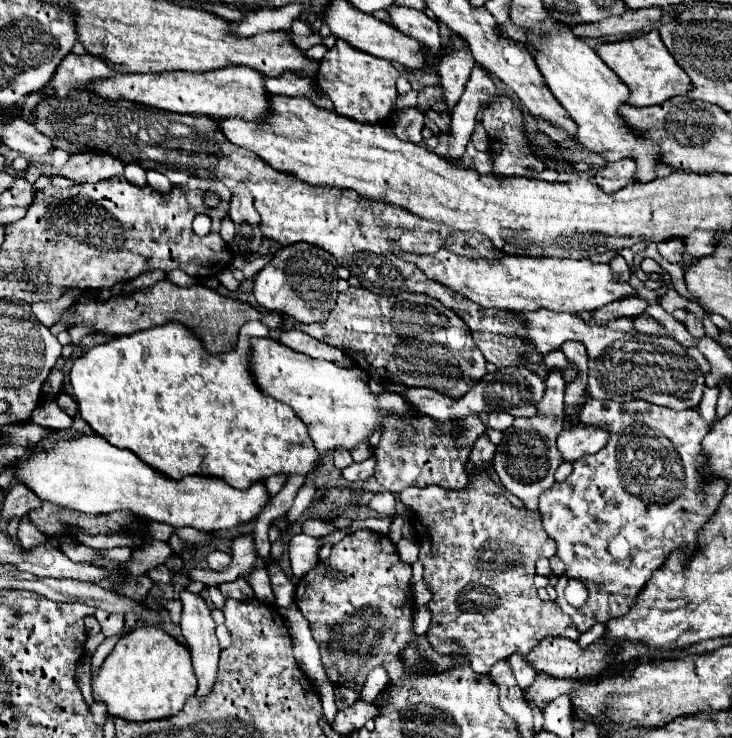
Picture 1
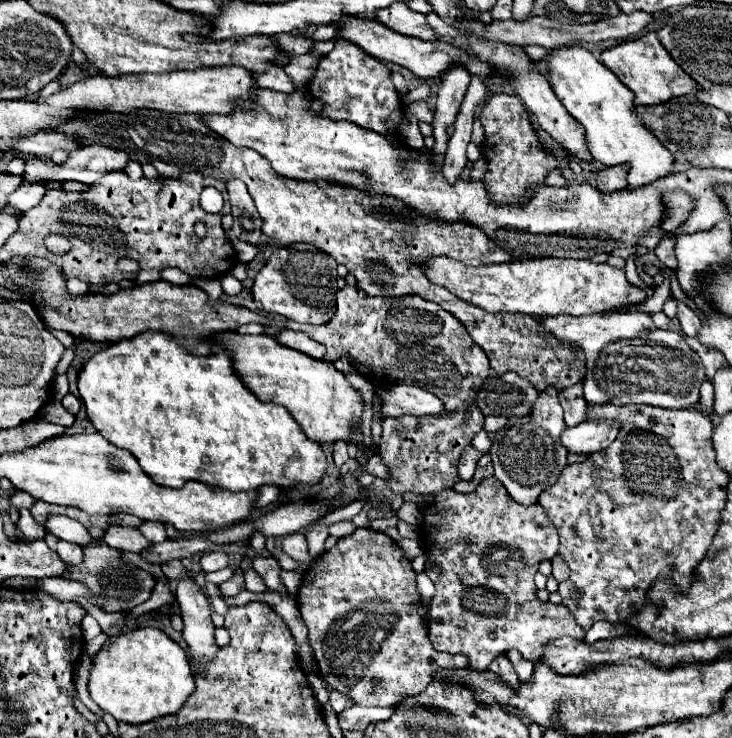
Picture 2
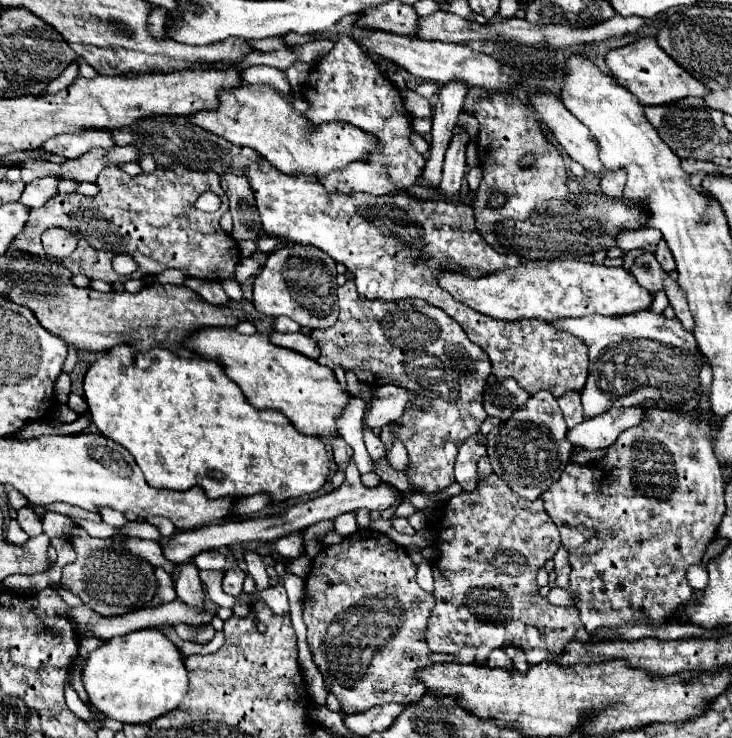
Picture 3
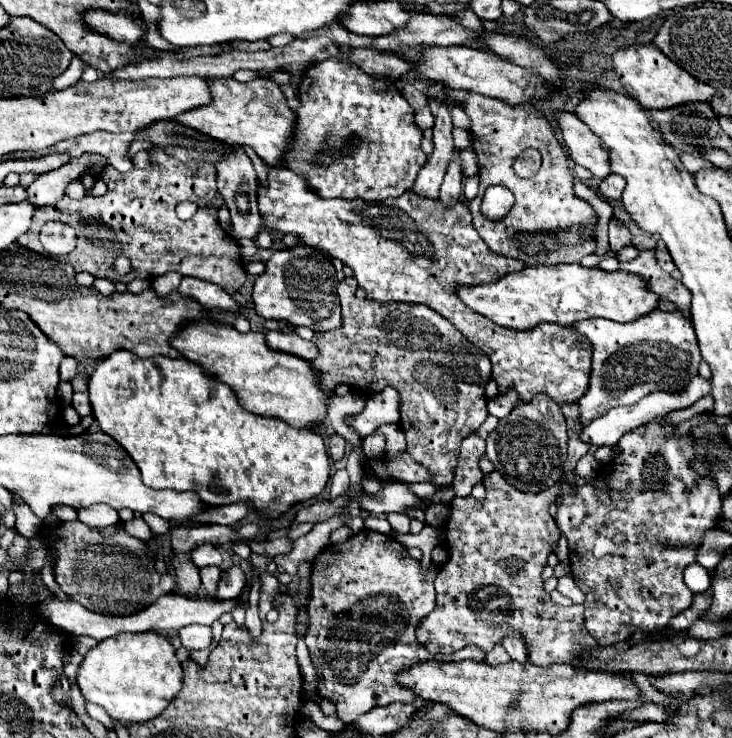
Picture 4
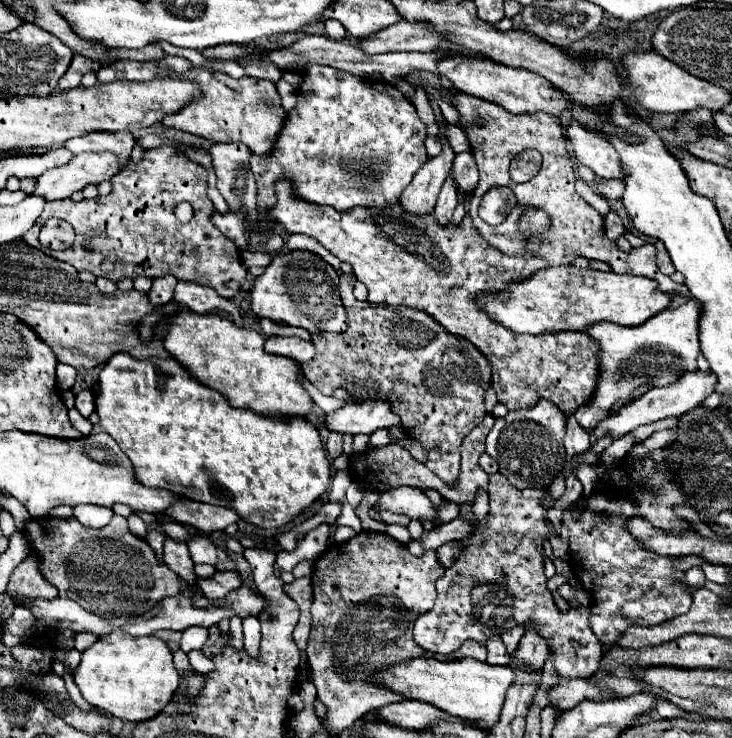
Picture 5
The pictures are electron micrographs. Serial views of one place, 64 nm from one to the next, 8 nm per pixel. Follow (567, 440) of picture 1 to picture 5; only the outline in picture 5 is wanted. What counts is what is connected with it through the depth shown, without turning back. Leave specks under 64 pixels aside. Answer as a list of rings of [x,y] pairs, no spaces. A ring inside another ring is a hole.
[[[700,370],[690,372],[688,376],[684,376],[684,380],[680,380],[680,384],[672,384],[672,388],[652,388],[644,396],[634,400],[632,404],[626,404],[618,412],[606,416],[596,428],[590,430],[590,436],[594,440],[602,440],[602,438],[618,440],[642,424],[650,424],[650,422],[656,422],[656,420],[662,420],[668,416],[686,414],[686,412],[694,410],[702,400],[706,400],[706,396],[710,396],[714,392],[714,384],[716,384],[716,376],[712,376],[712,372],[700,372]]]

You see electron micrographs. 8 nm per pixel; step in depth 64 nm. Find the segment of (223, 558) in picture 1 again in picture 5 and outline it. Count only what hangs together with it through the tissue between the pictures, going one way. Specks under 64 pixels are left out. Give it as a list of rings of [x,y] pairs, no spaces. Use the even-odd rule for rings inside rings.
[[[192,540],[192,544],[188,544],[188,550],[196,564],[218,564],[216,546],[212,540]]]

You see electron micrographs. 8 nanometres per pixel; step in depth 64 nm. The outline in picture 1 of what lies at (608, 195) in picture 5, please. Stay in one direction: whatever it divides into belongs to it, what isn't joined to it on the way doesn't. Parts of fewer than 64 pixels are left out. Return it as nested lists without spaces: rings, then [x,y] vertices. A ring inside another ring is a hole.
[[[622,158],[618,162],[608,162],[604,168],[600,168],[594,176],[596,184],[604,190],[604,192],[616,192],[620,188],[624,188],[626,184],[634,182],[634,174],[636,174],[636,160],[634,158]]]

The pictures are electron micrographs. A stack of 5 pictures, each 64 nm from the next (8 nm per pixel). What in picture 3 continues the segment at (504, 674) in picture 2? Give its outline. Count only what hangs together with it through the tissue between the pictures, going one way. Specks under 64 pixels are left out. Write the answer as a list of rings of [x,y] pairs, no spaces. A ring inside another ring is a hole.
[[[494,650],[488,656],[488,668],[502,668],[502,670],[512,670],[512,660],[506,656],[504,650]]]

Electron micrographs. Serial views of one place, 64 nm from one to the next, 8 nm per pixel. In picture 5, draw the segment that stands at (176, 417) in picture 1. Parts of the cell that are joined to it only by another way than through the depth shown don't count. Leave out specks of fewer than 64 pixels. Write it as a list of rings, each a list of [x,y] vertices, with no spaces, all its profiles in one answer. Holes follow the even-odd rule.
[[[126,352],[114,354],[98,376],[96,412],[100,416],[100,426],[132,460],[136,476],[144,486],[164,488],[196,502],[230,506],[240,518],[262,528],[288,524],[330,486],[330,462],[318,430],[306,418],[282,422],[260,418],[244,408],[234,408],[222,392],[198,382],[184,366],[180,370],[176,360],[138,360]]]

